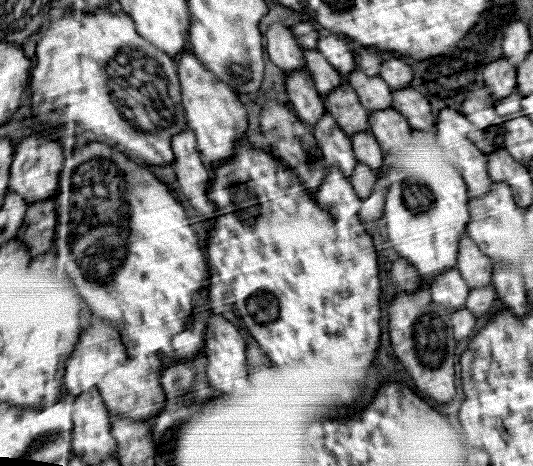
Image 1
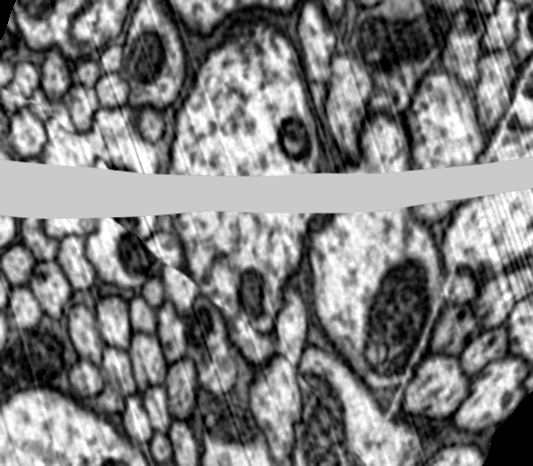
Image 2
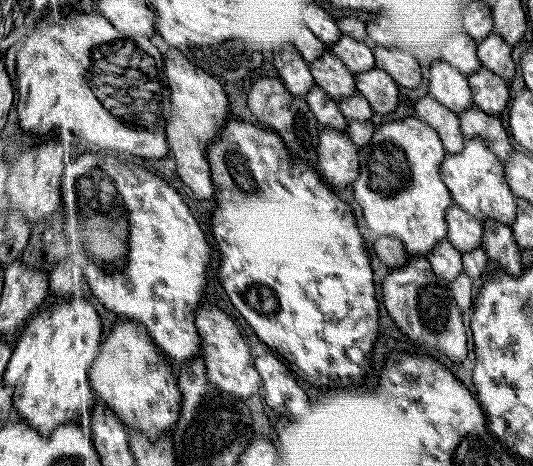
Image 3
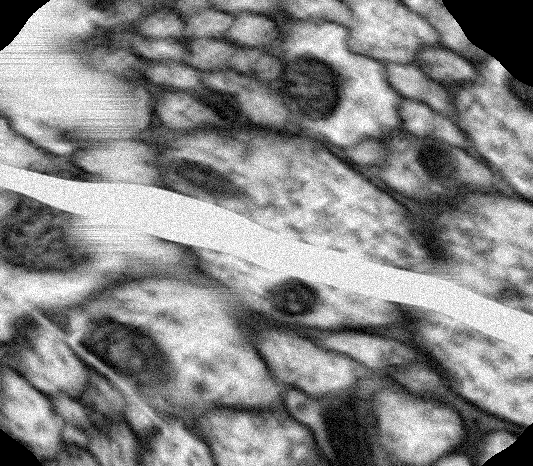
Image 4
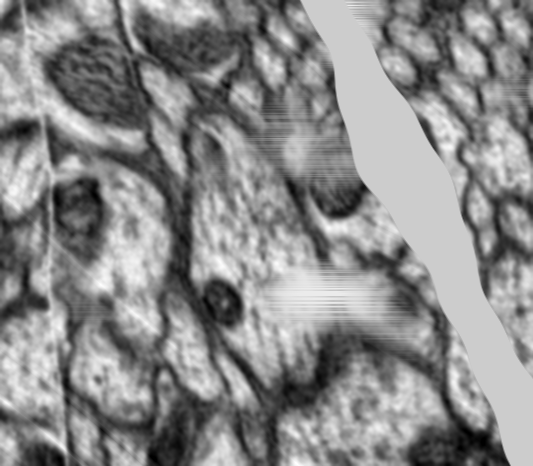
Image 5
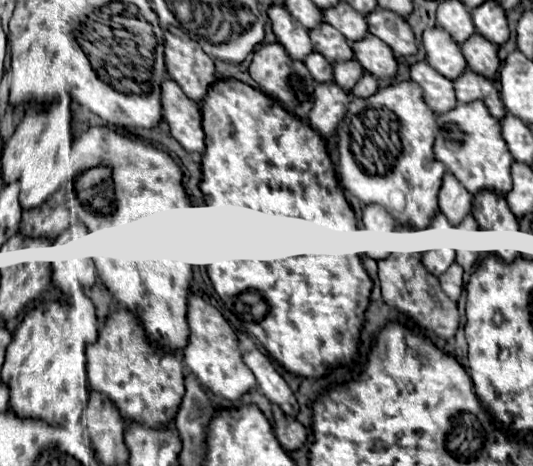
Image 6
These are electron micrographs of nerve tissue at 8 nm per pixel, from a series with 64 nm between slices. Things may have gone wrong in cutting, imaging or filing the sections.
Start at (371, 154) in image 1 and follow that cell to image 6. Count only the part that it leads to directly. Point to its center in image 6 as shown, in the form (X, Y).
(347, 73)

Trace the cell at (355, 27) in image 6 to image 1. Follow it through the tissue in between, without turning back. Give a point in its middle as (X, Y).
(375, 94)

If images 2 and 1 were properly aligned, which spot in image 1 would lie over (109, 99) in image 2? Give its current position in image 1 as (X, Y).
(449, 275)

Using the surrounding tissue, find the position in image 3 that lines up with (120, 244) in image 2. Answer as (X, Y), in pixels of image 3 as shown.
(414, 173)

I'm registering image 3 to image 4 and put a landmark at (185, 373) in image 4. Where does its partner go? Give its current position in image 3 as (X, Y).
(129, 271)

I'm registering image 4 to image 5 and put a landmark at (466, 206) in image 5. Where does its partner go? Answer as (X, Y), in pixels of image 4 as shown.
(390, 86)

